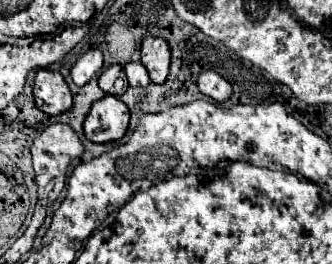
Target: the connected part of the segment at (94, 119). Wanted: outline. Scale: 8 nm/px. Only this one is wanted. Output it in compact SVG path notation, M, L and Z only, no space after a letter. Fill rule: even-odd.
M106 95L102 101L96 101L84 121L84 133L94 143L118 141L126 135L130 125L130 111L114 95Z

